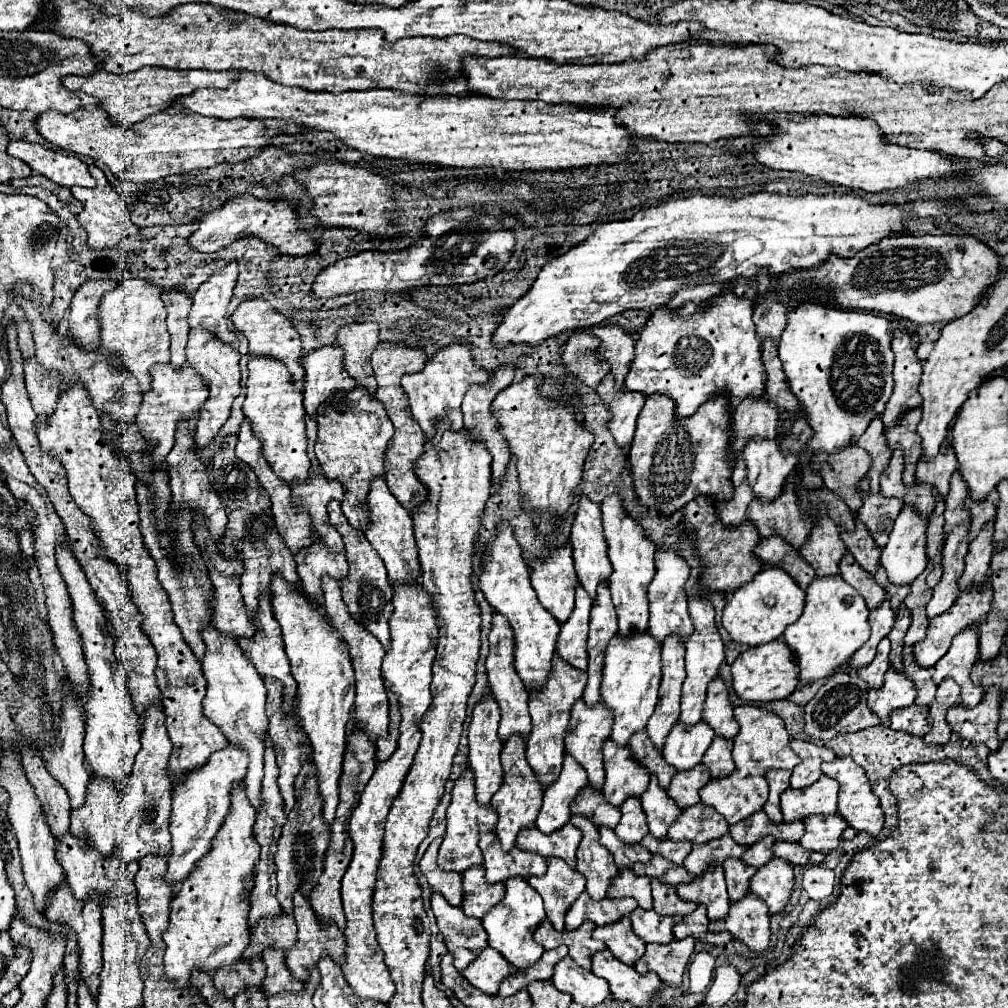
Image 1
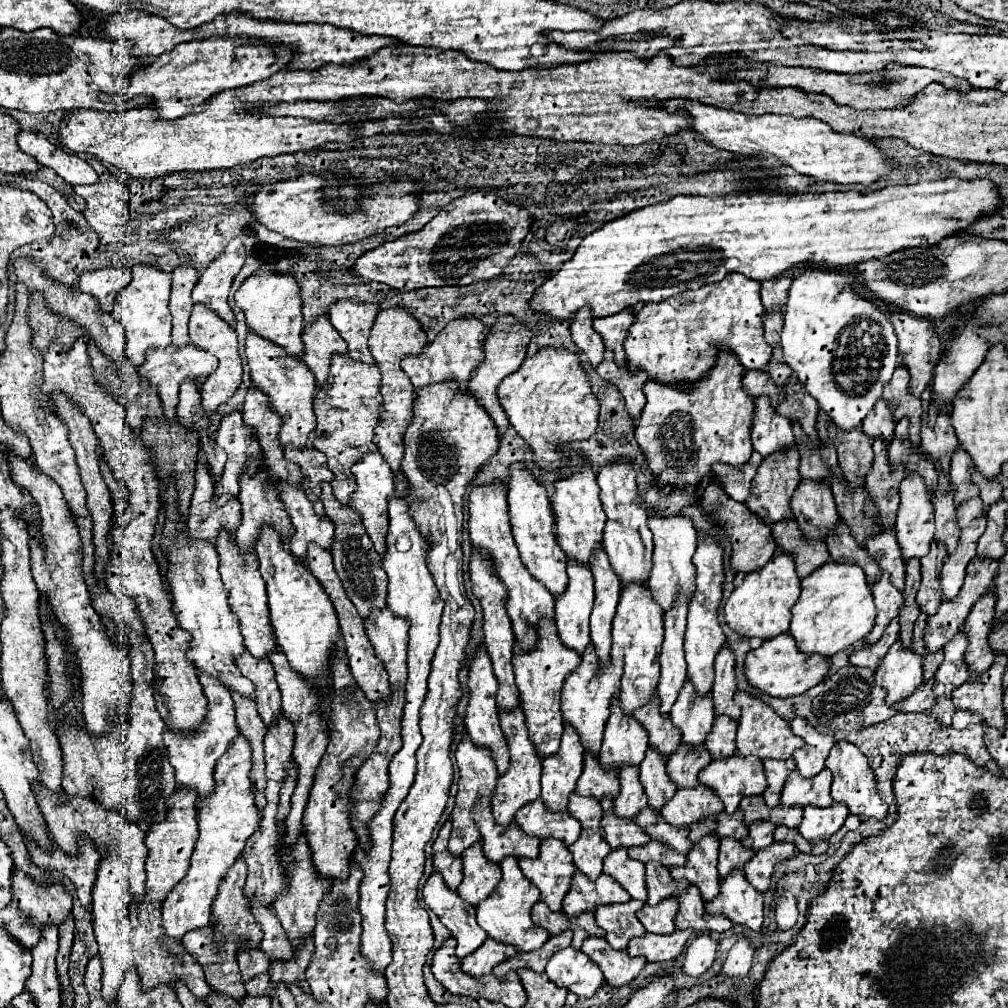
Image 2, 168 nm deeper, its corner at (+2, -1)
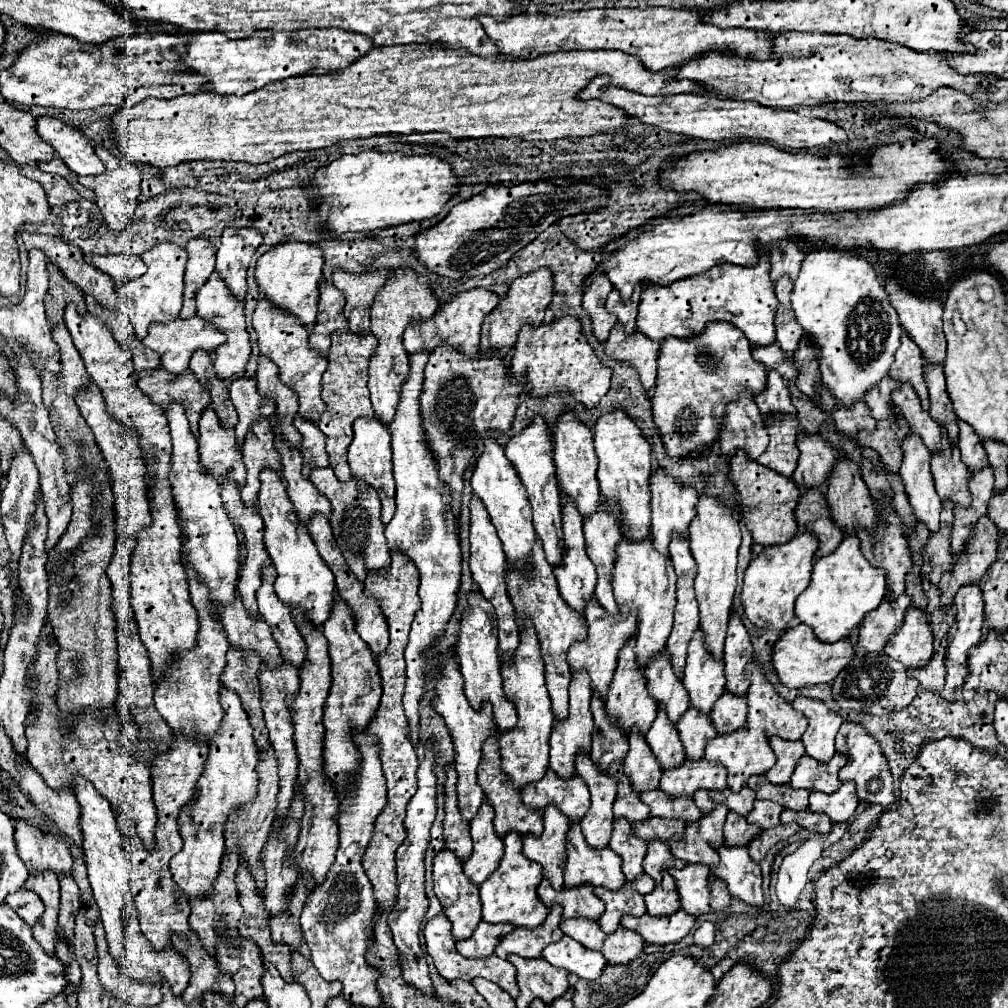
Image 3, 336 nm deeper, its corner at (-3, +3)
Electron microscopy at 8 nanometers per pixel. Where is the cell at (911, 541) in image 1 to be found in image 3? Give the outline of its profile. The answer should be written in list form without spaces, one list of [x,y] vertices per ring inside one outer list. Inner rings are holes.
[[[909,432],[901,442],[901,448],[903,448],[903,462],[899,474],[905,482],[905,490],[913,506],[913,514],[919,522],[927,524],[931,532],[937,532],[941,500],[935,492],[933,476],[929,468],[931,452],[927,452],[927,446],[923,444],[923,440],[919,440],[917,432]]]

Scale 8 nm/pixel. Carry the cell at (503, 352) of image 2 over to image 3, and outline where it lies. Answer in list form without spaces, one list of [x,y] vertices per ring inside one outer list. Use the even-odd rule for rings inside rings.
[[[539,268],[535,272],[523,274],[519,276],[511,286],[507,296],[495,306],[495,310],[491,310],[485,320],[483,320],[483,330],[481,330],[481,352],[501,352],[505,358],[511,354],[515,342],[517,342],[517,334],[521,330],[523,324],[531,324],[531,326],[539,326],[543,322],[545,310],[551,304],[551,296],[553,296],[553,276],[551,270],[547,268]]]

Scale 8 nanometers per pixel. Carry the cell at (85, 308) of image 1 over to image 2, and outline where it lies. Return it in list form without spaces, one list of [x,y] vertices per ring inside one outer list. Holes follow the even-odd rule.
[[[102,268],[96,272],[84,272],[78,282],[78,290],[98,300],[100,312],[112,312],[114,298],[120,288],[132,280],[128,268]]]

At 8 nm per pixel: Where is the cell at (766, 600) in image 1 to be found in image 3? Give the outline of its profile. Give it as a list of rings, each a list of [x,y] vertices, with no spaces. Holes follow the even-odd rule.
[[[801,532],[785,544],[775,544],[775,546],[763,548],[751,560],[751,564],[745,570],[741,600],[745,606],[747,618],[755,626],[769,628],[769,630],[789,628],[789,622],[795,616],[793,614],[795,600],[809,586],[817,546],[819,546],[819,540],[815,540],[815,536],[811,536],[811,532]]]

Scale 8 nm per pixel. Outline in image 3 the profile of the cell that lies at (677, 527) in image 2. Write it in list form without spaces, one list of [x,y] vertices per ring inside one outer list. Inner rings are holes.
[[[657,468],[655,472],[651,472],[649,488],[651,488],[651,536],[653,536],[653,546],[661,554],[669,554],[669,542],[671,542],[673,534],[681,534],[685,538],[689,536],[687,528],[689,528],[691,516],[695,516],[695,504],[697,504],[699,494],[693,486],[685,486],[685,484],[677,482],[663,468]]]

